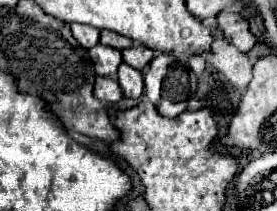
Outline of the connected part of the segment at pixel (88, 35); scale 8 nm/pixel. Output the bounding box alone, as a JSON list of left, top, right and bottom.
[71,23,99,47]

